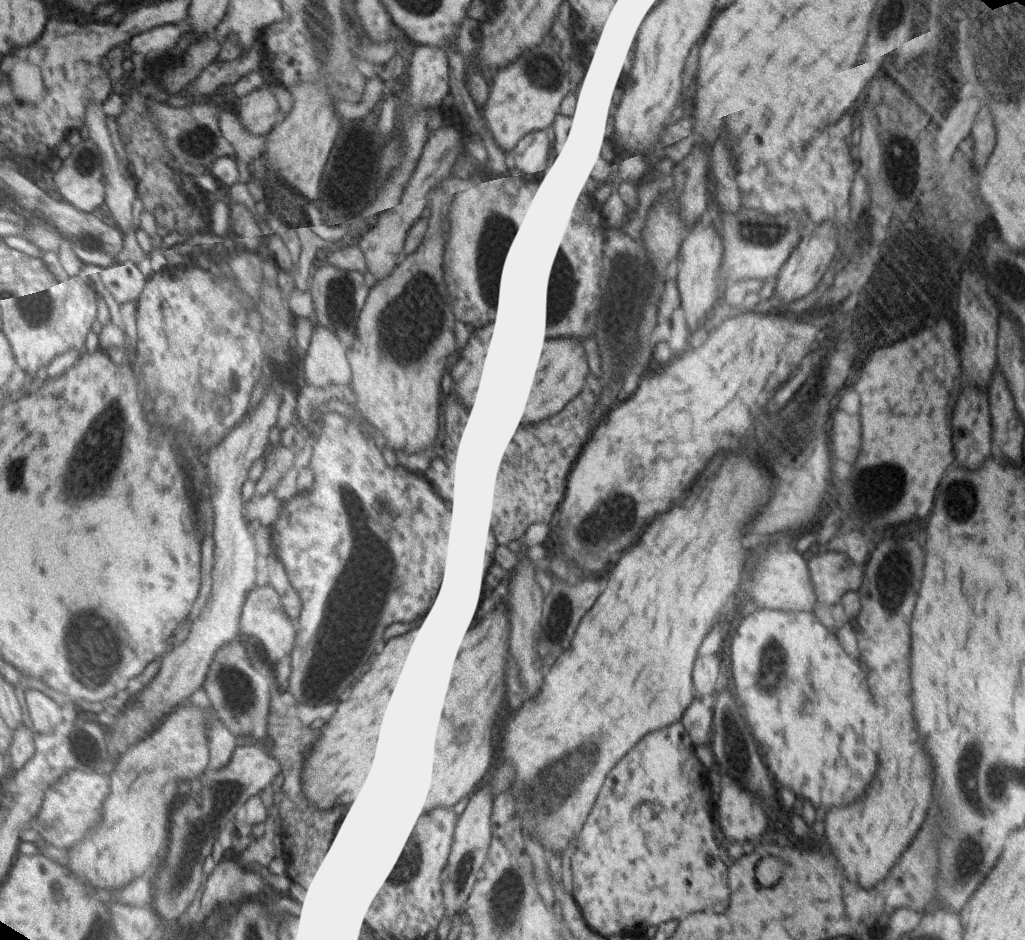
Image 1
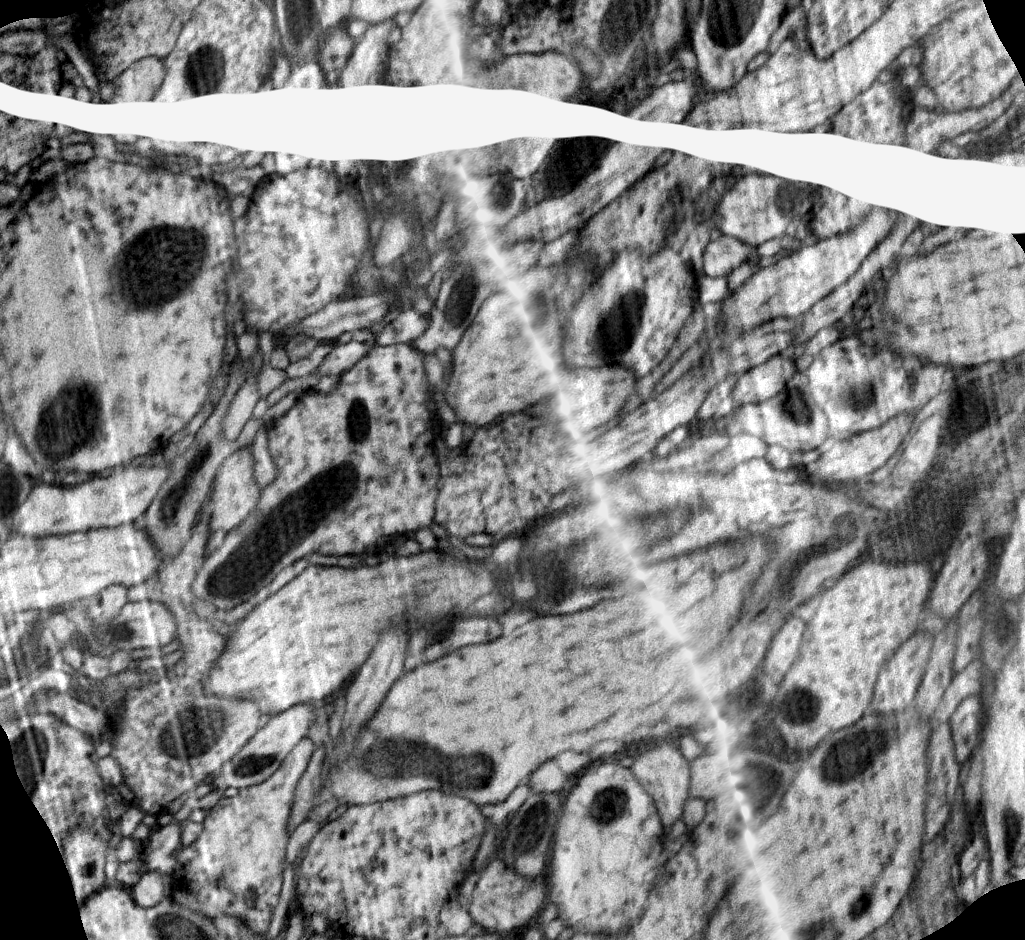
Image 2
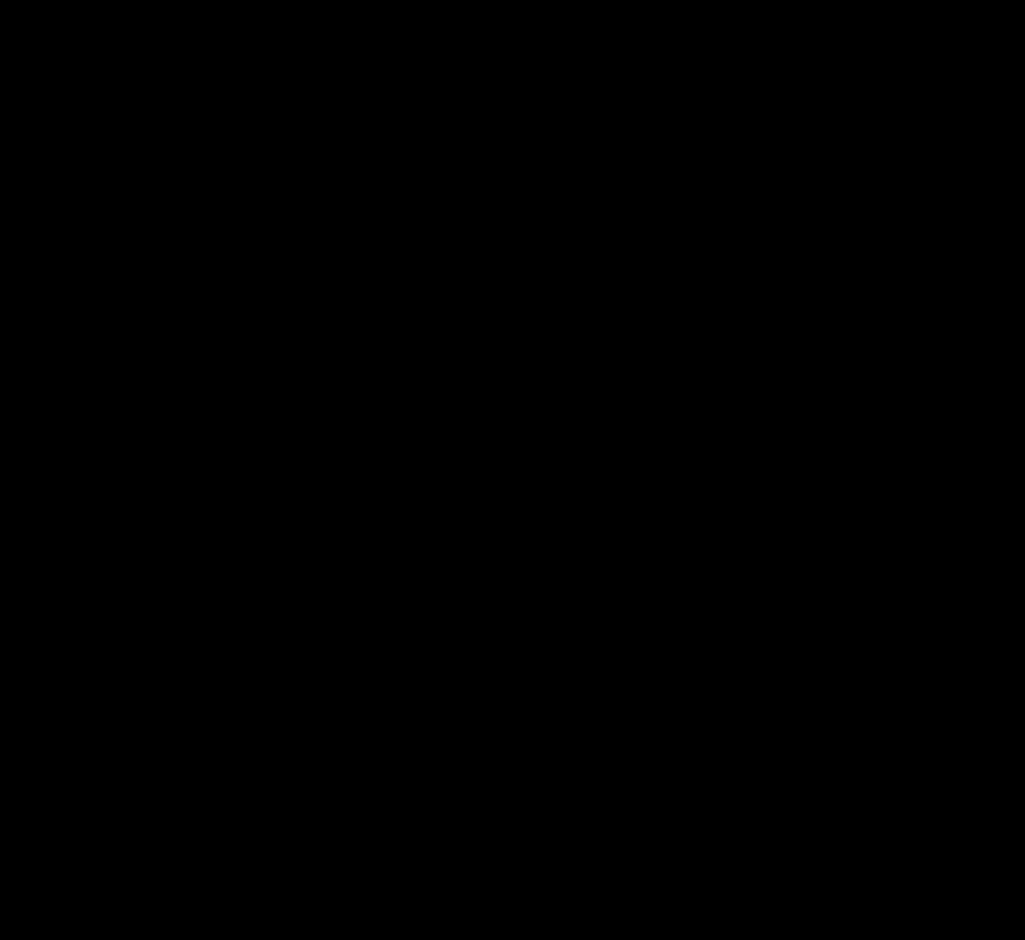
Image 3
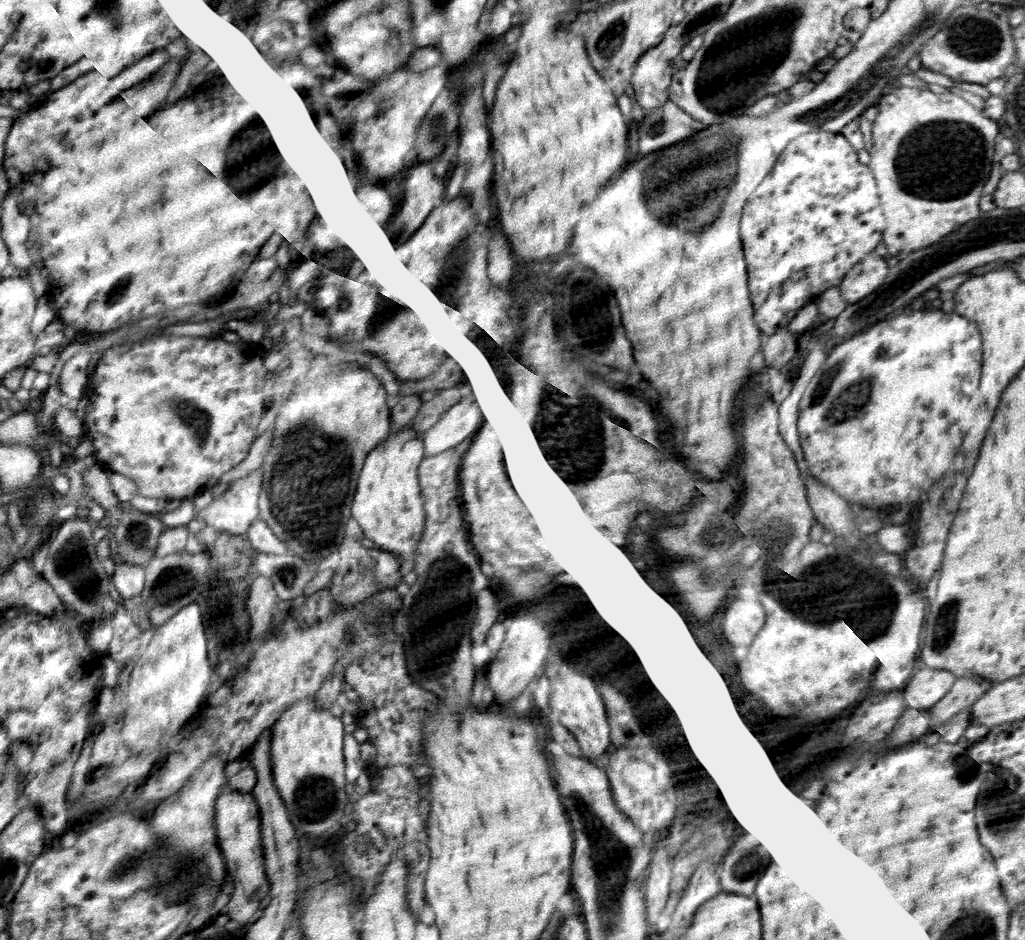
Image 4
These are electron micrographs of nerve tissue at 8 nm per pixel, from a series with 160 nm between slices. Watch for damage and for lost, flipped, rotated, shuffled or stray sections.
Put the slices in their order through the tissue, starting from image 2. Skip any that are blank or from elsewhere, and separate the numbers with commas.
2, 1, 4

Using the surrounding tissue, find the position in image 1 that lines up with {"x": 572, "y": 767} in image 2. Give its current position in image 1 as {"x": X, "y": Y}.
{"x": 726, "y": 636}

